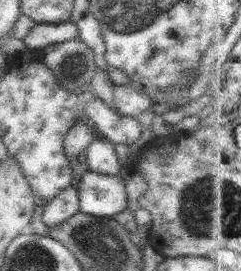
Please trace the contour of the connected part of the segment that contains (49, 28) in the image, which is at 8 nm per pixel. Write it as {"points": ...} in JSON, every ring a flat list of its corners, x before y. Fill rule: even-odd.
{"points":[[73,20,55,24,36,23,22,41,28,49,44,51,53,43,75,40,78,35,78,27]]}

